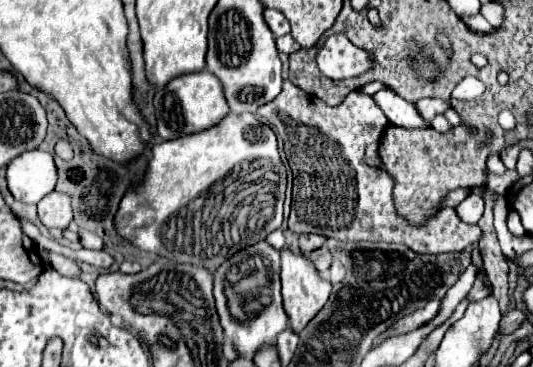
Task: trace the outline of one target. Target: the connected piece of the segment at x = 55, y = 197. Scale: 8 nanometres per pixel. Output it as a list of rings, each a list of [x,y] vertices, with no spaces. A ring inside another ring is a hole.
[[[49,192],[41,202],[39,202],[39,220],[47,228],[67,228],[69,222],[73,220],[73,210],[71,210],[71,198],[63,192]]]

